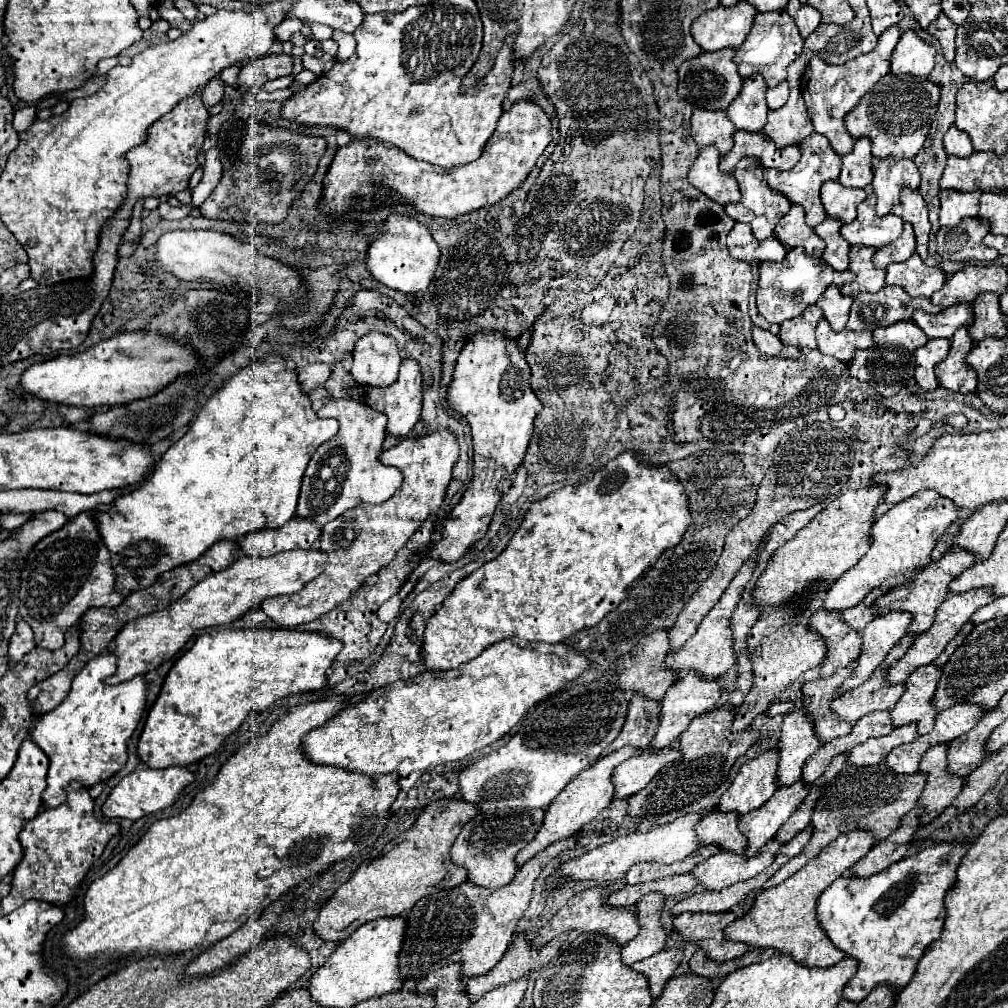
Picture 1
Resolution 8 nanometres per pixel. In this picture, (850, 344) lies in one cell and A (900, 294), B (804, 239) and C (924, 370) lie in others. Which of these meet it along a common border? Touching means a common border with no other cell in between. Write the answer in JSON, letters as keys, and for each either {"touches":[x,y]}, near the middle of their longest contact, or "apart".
{"A":{"touches":[859,330]},"B":"apart","C":"apart"}

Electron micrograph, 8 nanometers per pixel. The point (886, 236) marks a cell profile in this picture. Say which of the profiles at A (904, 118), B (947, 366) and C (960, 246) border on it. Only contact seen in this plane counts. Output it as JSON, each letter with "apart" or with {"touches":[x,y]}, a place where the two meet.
{"A":"apart","B":"apart","C":"apart"}

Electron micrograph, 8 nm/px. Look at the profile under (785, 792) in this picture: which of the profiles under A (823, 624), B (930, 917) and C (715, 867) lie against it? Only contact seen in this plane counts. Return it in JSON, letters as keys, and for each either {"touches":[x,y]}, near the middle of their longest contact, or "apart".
{"A":"apart","B":"apart","C":{"touches":[752,855]}}

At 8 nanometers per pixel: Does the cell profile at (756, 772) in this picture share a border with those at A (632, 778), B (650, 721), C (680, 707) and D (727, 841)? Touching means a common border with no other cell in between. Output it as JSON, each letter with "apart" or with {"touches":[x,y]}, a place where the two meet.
{"A":"apart","B":"apart","C":"apart","D":{"touches":[729,811]}}

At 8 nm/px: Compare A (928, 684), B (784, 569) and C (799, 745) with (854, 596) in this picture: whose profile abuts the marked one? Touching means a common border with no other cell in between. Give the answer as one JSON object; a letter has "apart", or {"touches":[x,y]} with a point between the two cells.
{"A":"apart","B":{"touches":[862,557]},"C":"apart"}

